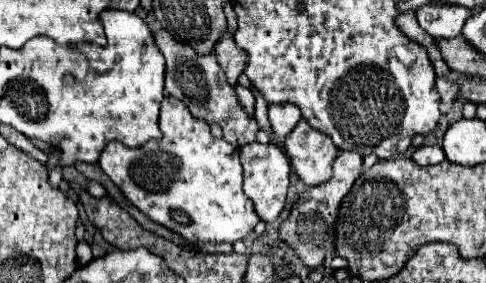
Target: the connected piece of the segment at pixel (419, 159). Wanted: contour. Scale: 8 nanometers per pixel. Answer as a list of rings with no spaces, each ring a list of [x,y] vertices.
[[[429,145],[429,147],[419,147],[419,151],[415,151],[411,155],[411,159],[417,165],[435,165],[435,163],[443,161],[445,155],[443,155],[443,149],[439,145]]]

